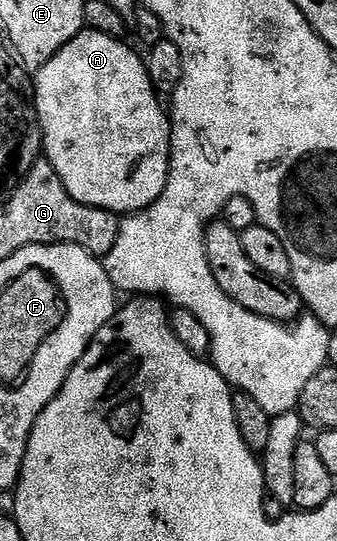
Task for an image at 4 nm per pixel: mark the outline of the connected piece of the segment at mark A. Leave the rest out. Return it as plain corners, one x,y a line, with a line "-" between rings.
84,29
76,38
69,40
69,44
62,46
37,71
33,78
35,110
39,113
39,126
43,129
43,149
46,161
53,164
57,176
61,176
61,184
65,184
65,188
69,192
69,196
73,196
73,200
77,200
81,204
89,204
97,208
111,210
120,216
136,214
139,210
149,208
149,204
153,204
157,200
157,196
161,196
161,192
165,192
165,184
169,176
169,168
171,167
171,119
164,103
163,106
159,103
161,101
159,91
156,90
149,80
149,72
147,71
144,55
142,53
138,54
133,47
126,46
125,43
126,41
123,38
105,36
96,30

